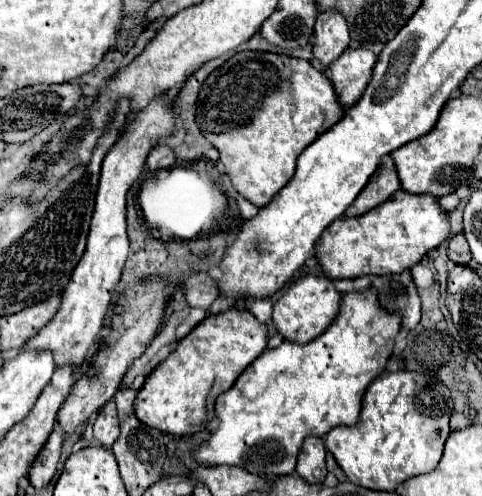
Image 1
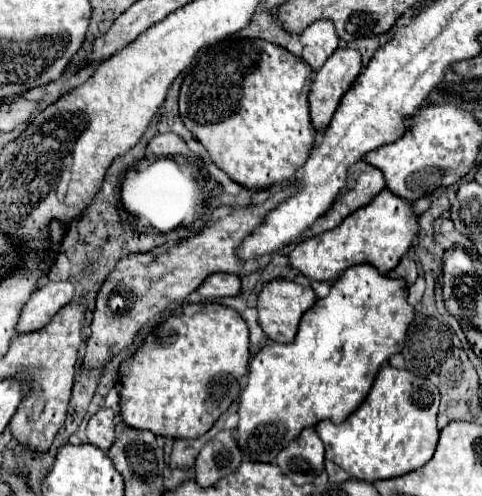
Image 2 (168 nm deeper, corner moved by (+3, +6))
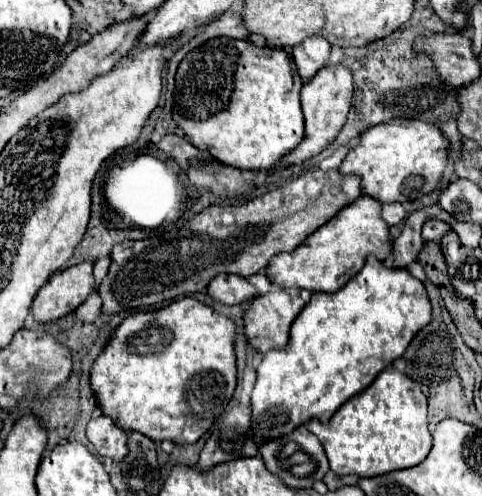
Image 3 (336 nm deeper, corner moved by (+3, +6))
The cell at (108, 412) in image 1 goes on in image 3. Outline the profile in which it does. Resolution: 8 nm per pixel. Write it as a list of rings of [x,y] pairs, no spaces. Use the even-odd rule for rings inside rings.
[[[99,416],[87,424],[87,438],[99,452],[99,456],[113,458],[121,462],[127,454],[127,434],[113,424],[111,418]]]

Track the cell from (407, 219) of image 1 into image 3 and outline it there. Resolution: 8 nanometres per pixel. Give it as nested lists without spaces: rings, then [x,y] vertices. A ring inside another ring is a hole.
[[[359,196],[341,208],[333,220],[309,234],[297,250],[273,256],[265,274],[273,284],[285,290],[297,286],[311,292],[335,292],[361,270],[369,254],[385,260],[391,250],[393,244],[389,240],[389,226],[381,218],[381,204],[369,196]]]

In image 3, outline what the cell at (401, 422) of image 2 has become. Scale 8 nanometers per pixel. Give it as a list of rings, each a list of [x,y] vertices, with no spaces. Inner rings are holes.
[[[391,366],[385,368],[361,394],[355,394],[345,402],[327,424],[311,418],[305,426],[321,440],[329,466],[339,476],[357,474],[365,478],[411,468],[421,464],[431,450],[427,398],[417,382]]]

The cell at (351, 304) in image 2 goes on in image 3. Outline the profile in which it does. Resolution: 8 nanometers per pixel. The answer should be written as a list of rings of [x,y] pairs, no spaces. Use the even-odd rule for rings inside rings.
[[[369,256],[363,270],[355,274],[341,290],[327,294],[317,292],[295,318],[289,342],[279,352],[267,352],[257,368],[257,384],[251,394],[251,428],[255,442],[261,446],[267,440],[289,434],[293,428],[305,424],[309,418],[329,422],[329,418],[347,402],[373,382],[373,378],[393,360],[401,358],[415,334],[431,322],[431,302],[421,280],[411,276],[405,268],[387,268],[381,260]]]

